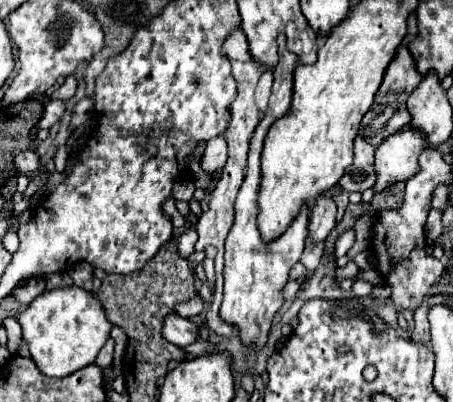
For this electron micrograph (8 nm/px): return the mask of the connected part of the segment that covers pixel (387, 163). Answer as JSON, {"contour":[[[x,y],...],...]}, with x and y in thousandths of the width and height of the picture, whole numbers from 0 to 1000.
{"contour":[[[896,313],[861,333],[830,373],[834,448],[826,473],[839,478],[870,453],[896,453],[905,438],[914,438],[927,418],[923,388],[936,373],[958,373],[958,363],[940,353],[936,328],[918,328],[914,318]]]}

